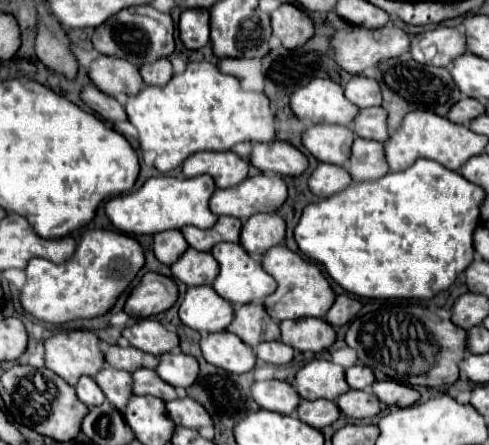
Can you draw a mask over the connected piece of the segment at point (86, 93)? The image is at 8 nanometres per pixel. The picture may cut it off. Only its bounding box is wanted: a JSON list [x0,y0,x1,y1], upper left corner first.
[82,85,126,121]

